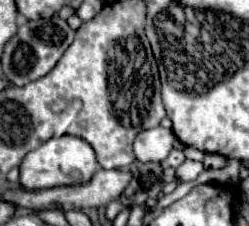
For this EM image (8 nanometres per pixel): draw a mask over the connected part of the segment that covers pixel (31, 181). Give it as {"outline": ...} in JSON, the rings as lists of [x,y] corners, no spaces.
{"outline":[[[64,134],[60,138],[50,138],[46,142],[42,142],[36,150],[26,154],[26,158],[20,164],[20,184],[26,190],[86,184],[98,168],[100,166],[98,166],[98,160],[96,160],[92,146],[78,136]]]}

